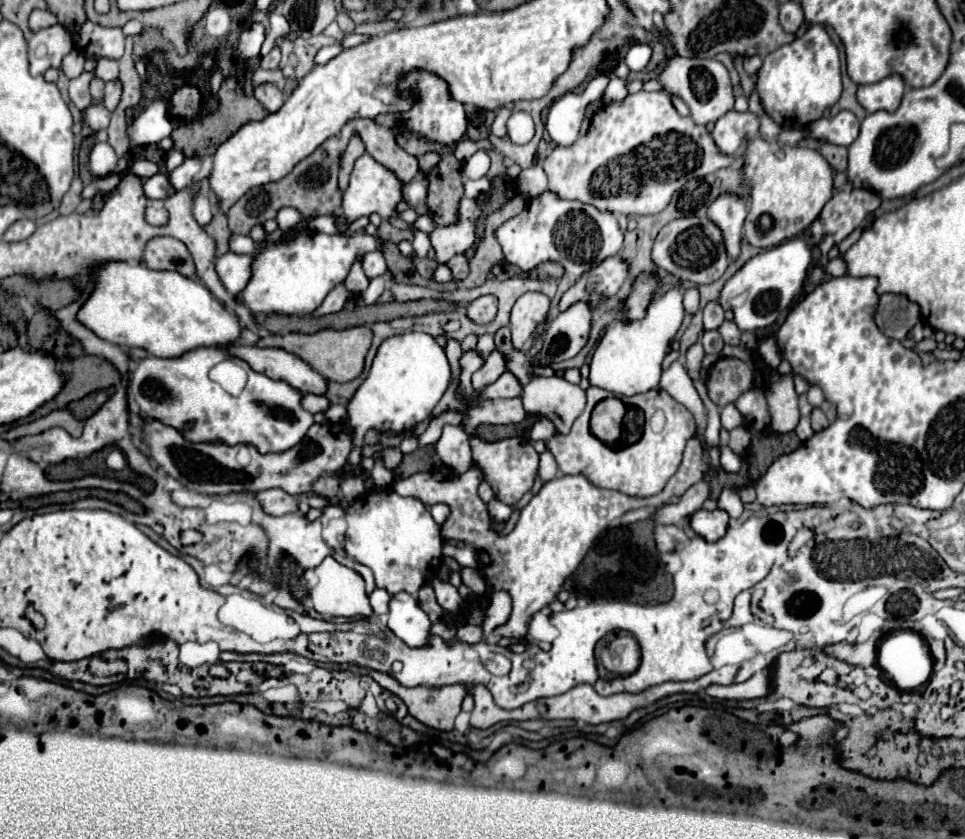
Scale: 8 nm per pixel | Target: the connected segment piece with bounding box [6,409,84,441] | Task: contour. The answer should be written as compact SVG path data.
M60 409L60 411L52 411L52 413L46 415L46 417L40 417L40 419L32 421L32 423L18 425L18 427L10 429L10 431L6 433L6 439L8 439L8 441L16 441L16 439L20 439L20 437L24 437L24 435L36 435L36 433L42 433L42 431L52 429L52 427L62 427L62 429L66 429L72 437L80 437L84 423L78 421L68 409Z

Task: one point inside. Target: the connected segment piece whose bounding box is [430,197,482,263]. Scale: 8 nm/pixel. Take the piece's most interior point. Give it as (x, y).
(450, 240)

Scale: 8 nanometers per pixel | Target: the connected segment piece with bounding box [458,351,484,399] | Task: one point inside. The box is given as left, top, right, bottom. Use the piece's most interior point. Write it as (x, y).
(470, 361)

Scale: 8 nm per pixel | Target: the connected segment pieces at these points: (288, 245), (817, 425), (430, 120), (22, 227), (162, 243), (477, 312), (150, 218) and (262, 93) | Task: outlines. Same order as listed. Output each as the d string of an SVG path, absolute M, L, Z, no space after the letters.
M298 229L284 237L280 243L252 241L252 237L232 235L230 249L252 255L252 277L242 291L242 303L246 303L254 313L282 313L282 315L310 315L314 313L324 297L338 285L344 283L354 261L364 257L364 253L376 251L380 239L364 231L352 235L344 233L318 233L308 229Z
M814 407L810 419L812 419L812 429L814 429L814 431L822 431L822 429L828 427L828 419L826 419L826 415L822 413L822 409L818 409L818 407Z
M412 71L408 75L404 75L400 79L400 87L410 91L414 89L414 95L416 95L416 103L410 111L402 113L400 115L400 123L398 125L404 125L408 129L412 129L414 133L430 139L430 141L438 141L438 143L444 143L444 145L454 145L462 139L462 135L466 133L466 113L464 113L464 105L458 103L458 101L452 101L450 99L450 93L446 89L446 83L428 73L428 71Z
M20 219L10 225L10 229L4 233L4 241L24 241L28 239L36 229L36 223L32 219Z
M172 237L152 239L144 251L144 263L150 269L176 269L184 277L196 277L196 267L186 245Z
M494 295L478 297L466 307L466 315L474 323L490 323L490 321L494 321L496 311L498 311L498 299Z
M150 203L150 205L146 207L146 221L148 221L150 225L166 225L166 223L168 223L168 211L166 211L164 207L158 209L158 205Z
M262 85L254 89L254 97L262 103L268 113L276 113L284 103L284 93L276 85Z

